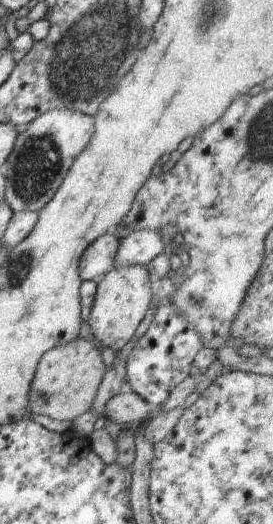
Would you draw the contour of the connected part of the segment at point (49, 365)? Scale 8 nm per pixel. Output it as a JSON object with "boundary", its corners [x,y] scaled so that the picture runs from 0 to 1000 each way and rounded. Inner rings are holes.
{"boundary":[[[282,643],[245,658],[165,672],[110,735],[106,786],[212,805],[264,805],[330,784],[385,710],[374,677],[333,651]]]}

